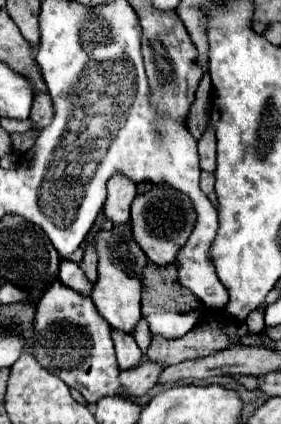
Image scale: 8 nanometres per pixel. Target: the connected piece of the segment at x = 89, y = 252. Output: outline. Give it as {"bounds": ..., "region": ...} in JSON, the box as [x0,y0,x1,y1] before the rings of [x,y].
{"bounds":[78,242,98,280],"region":[[[92,242],[86,246],[84,258],[82,258],[82,262],[78,266],[84,270],[88,280],[96,280],[96,276],[98,276],[98,254],[96,254],[96,248],[94,248]]]}

